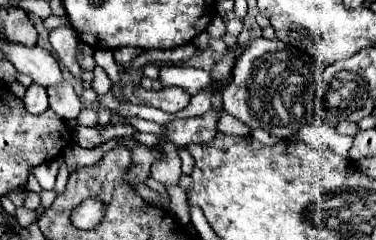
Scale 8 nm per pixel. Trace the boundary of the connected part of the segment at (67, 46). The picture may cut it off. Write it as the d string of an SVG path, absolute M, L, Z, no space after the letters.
M58 26L50 32L50 44L56 50L58 58L62 60L62 64L72 72L74 78L82 80L82 68L80 64L74 60L74 52L80 44L76 32L70 26Z

